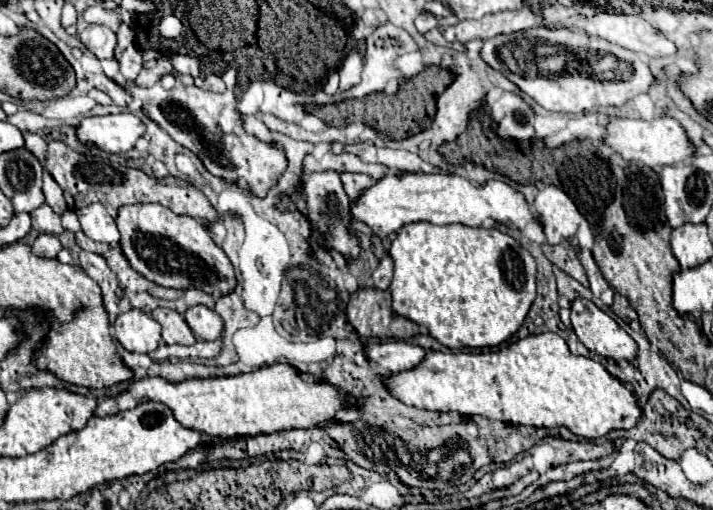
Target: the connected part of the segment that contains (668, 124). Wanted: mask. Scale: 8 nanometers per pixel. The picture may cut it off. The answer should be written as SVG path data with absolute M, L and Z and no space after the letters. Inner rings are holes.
M613 118L607 124L607 132L603 142L615 150L627 162L643 162L647 166L673 166L675 162L685 162L693 154L693 146L689 144L685 130L675 118L657 118L653 122L631 120L631 118Z

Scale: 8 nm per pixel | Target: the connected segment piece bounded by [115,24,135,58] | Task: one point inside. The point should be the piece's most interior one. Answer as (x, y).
(125, 34)

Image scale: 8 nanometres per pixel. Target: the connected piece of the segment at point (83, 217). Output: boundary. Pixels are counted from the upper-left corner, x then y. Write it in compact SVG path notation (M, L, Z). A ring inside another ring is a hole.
M89 204L81 210L77 210L77 218L81 222L83 232L97 242L105 244L117 244L119 242L119 230L115 220L101 208L101 204Z

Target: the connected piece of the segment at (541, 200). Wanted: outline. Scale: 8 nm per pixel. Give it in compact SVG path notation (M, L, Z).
M541 186L535 198L535 210L551 246L571 240L583 218L573 200L557 186Z

